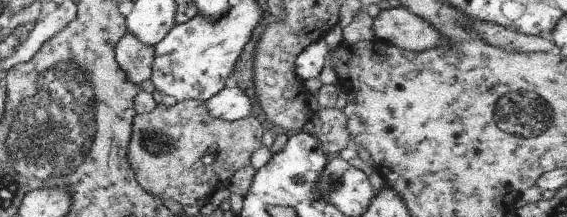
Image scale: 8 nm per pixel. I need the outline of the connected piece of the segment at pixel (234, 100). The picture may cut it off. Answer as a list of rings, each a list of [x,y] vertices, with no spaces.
[[[224,87],[216,96],[206,101],[206,108],[212,118],[220,118],[228,122],[251,116],[250,98],[240,87]]]

